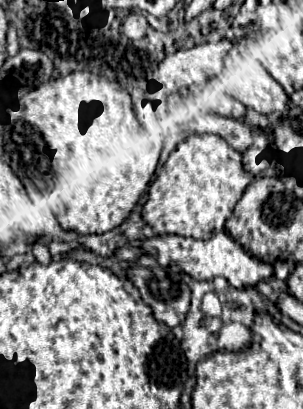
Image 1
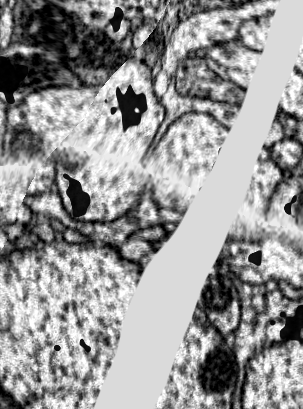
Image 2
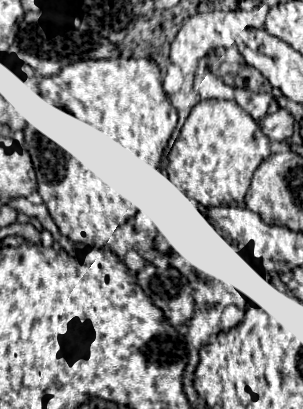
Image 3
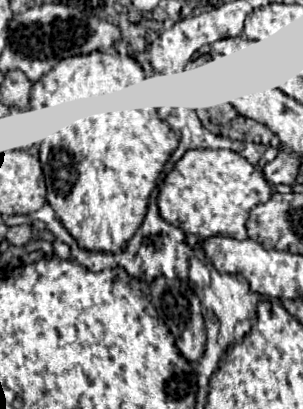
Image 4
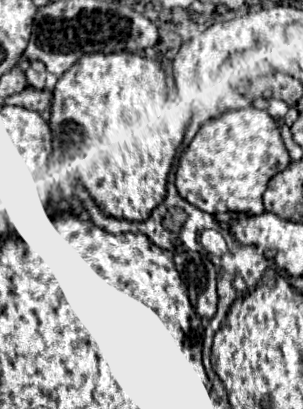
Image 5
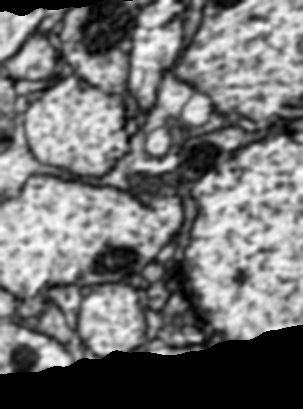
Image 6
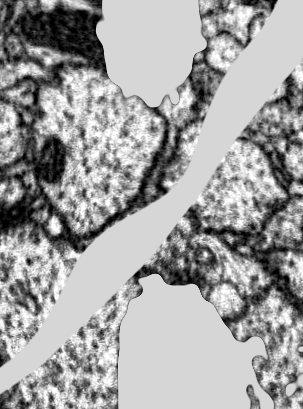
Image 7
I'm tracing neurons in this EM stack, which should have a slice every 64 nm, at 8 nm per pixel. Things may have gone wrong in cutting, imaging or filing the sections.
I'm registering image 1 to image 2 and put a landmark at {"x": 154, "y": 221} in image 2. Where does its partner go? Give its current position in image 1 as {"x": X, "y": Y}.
{"x": 146, "y": 239}

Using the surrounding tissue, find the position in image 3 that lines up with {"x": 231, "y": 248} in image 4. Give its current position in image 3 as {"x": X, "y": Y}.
{"x": 237, "y": 220}

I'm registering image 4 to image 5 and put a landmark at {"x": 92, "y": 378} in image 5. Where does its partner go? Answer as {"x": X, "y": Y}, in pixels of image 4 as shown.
{"x": 118, "y": 387}

